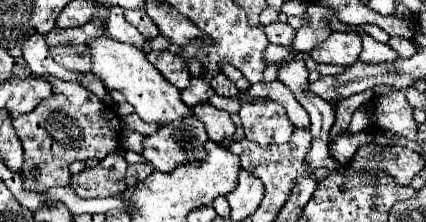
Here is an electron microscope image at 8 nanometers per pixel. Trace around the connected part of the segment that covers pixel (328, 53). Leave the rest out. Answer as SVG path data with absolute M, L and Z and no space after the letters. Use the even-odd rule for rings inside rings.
M334 31L320 47L310 51L314 61L330 65L354 65L362 51L362 39L356 33L338 33Z

